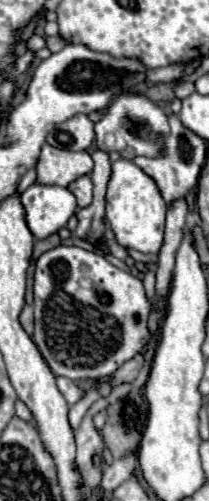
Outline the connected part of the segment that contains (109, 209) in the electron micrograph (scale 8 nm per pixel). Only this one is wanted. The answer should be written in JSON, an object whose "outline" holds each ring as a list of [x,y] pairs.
{"outline":[[[116,160],[112,164],[112,178],[106,192],[106,218],[116,234],[116,242],[144,254],[158,254],[164,244],[166,202],[156,182],[140,170],[132,160]]]}

